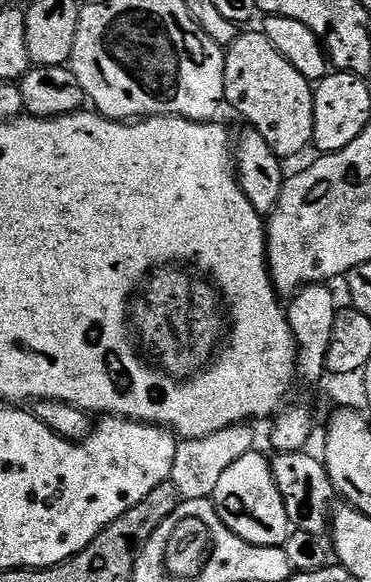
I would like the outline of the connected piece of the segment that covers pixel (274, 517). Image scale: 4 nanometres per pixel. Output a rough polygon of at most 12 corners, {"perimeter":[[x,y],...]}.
{"perimeter":[[241,456],[212,501],[257,546],[285,547],[290,517],[271,459]]}

